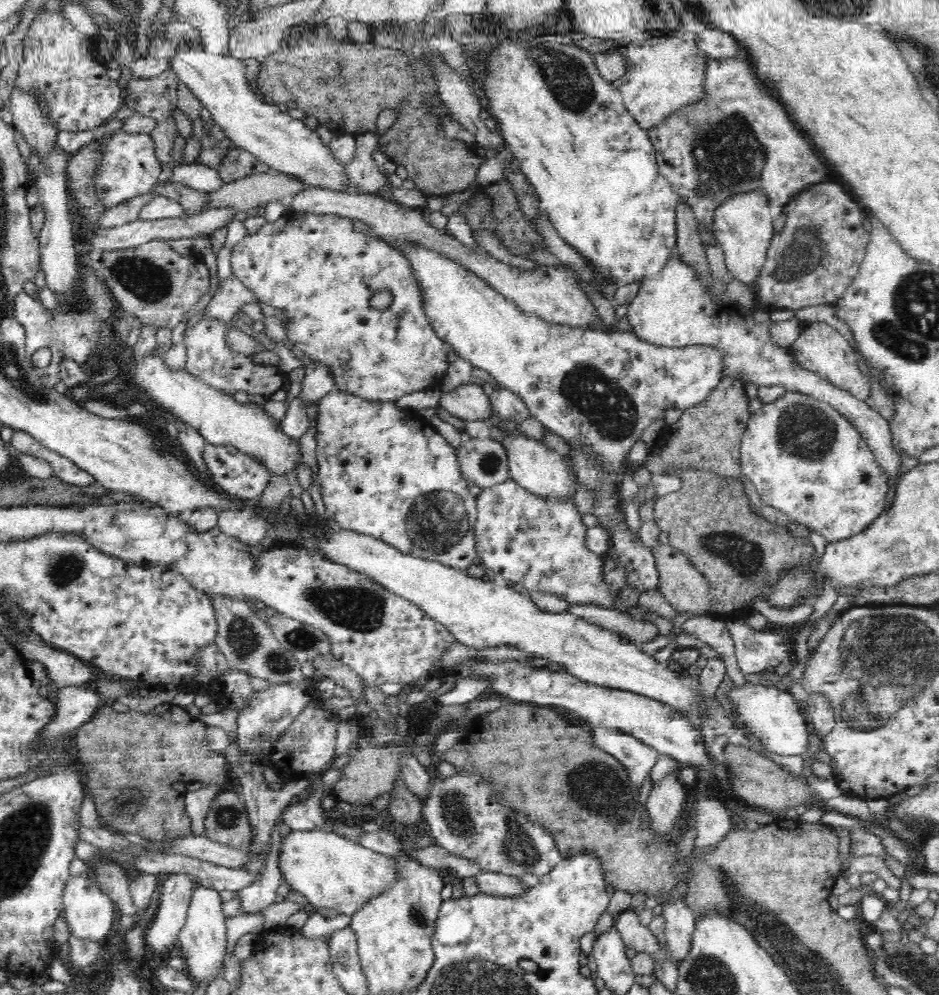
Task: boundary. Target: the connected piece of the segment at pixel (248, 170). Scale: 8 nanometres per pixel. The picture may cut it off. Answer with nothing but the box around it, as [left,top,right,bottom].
[217,147,268,184]

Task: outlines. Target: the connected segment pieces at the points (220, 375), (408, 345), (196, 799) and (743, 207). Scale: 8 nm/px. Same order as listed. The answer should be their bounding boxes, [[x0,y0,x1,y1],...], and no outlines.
[[182,318,288,398],[230,210,460,402],[184,785,222,836],[711,190,775,290]]

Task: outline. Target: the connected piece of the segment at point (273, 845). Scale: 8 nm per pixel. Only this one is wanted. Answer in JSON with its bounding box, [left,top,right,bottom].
[238,826,282,914]

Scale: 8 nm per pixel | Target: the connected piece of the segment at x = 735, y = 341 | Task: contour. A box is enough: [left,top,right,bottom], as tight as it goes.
[626,253,903,487]

